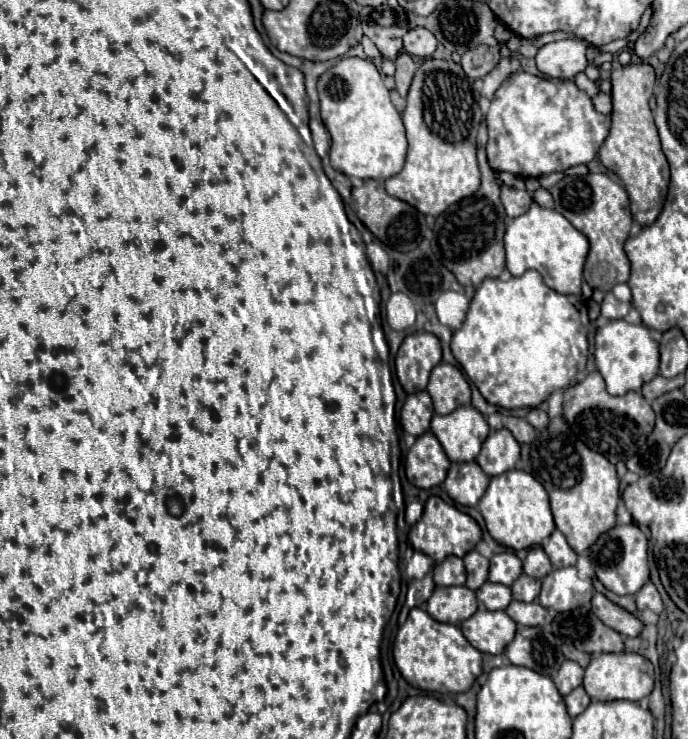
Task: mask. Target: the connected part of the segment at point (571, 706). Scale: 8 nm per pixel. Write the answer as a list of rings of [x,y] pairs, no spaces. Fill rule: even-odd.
[[[576,687],[576,689],[574,689],[572,693],[568,693],[564,699],[566,699],[568,713],[570,713],[572,717],[580,715],[580,711],[584,711],[584,707],[588,707],[588,703],[590,703],[590,697],[588,697],[588,693],[584,691],[584,687]]]

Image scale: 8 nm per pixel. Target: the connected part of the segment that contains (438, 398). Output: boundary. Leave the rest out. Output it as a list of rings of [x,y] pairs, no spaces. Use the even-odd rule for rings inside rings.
[[[446,361],[438,363],[432,369],[426,391],[430,393],[434,401],[434,411],[438,415],[448,415],[448,411],[470,403],[470,385],[464,373]]]

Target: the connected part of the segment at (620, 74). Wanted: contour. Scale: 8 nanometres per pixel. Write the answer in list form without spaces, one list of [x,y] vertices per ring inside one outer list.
[[[648,63],[626,65],[612,69],[612,101],[614,109],[610,113],[610,131],[600,147],[600,159],[606,169],[616,173],[630,195],[632,217],[640,225],[650,225],[656,221],[658,213],[668,195],[670,167],[660,149],[660,137],[648,107],[654,87],[654,69]]]

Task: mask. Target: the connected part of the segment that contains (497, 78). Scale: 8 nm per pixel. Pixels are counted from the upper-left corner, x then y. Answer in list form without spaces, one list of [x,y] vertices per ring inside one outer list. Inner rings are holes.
[[[502,57],[500,59],[500,63],[484,77],[484,85],[482,85],[482,95],[484,97],[488,97],[488,99],[492,99],[492,95],[496,93],[496,87],[500,87],[500,83],[508,77],[508,75],[512,75],[512,73],[516,73],[520,69],[520,61],[516,59],[516,57]]]

